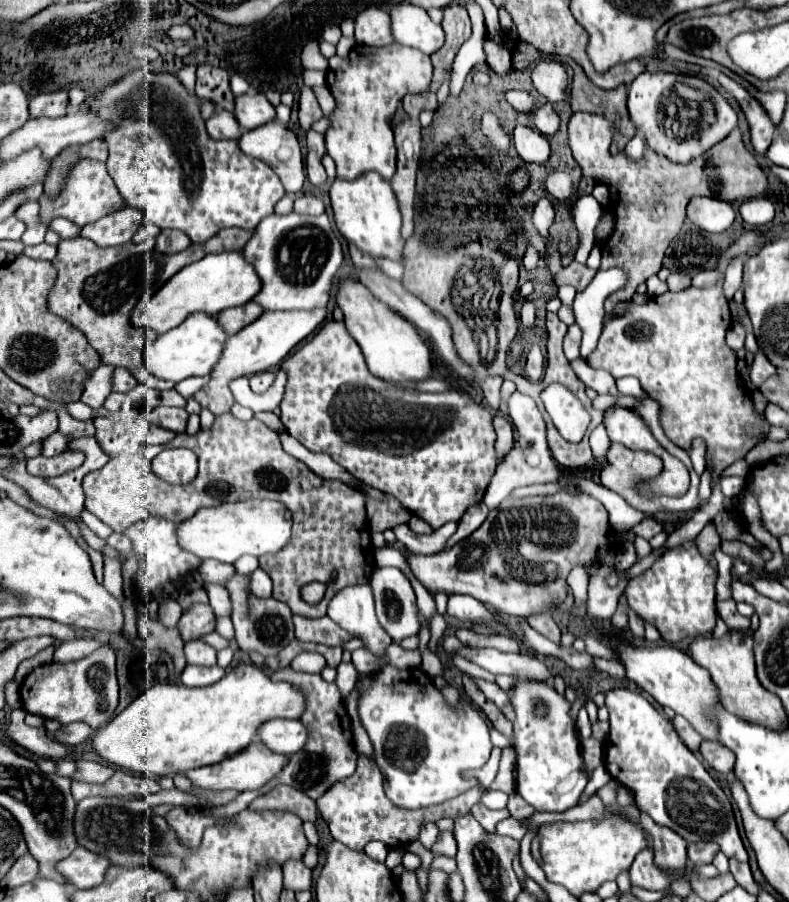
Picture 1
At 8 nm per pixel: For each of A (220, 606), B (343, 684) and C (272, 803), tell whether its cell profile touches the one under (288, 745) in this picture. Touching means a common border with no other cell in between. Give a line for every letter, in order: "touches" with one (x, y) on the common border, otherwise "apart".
A: apart
B: apart
C: apart

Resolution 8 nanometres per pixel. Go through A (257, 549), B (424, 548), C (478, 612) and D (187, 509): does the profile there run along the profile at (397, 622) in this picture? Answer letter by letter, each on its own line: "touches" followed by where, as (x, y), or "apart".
A: apart
B: apart
C: apart
D: touches (371, 574)

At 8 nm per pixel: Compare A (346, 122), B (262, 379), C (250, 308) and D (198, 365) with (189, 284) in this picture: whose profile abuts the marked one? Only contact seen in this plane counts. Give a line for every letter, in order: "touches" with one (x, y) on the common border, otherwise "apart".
A: apart
B: apart
C: touches (234, 306)
D: touches (185, 319)

